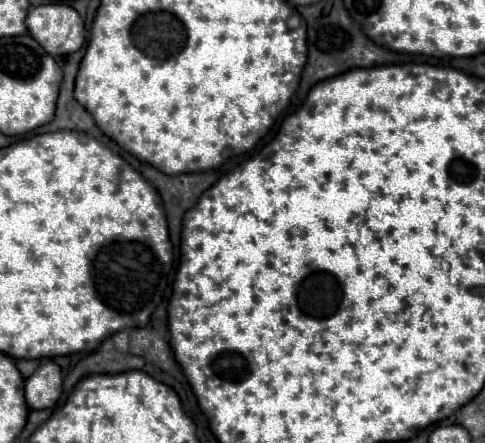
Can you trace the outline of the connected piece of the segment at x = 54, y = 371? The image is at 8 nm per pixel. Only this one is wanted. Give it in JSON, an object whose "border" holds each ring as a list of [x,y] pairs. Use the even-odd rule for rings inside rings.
{"border":[[[45,361],[25,381],[25,401],[29,409],[49,409],[61,397],[61,369],[53,361]]]}

